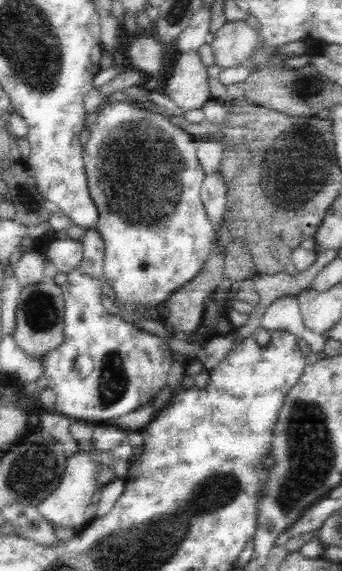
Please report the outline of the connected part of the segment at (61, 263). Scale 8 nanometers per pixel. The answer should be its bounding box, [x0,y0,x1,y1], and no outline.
[44,239,84,273]

